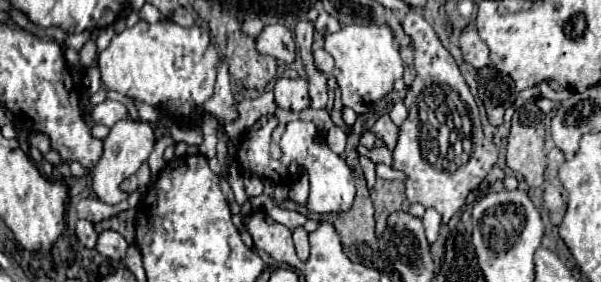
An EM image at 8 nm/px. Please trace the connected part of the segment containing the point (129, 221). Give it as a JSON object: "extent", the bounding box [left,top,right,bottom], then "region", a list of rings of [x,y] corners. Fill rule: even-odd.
{"extent":[95,209,137,243],"region":[[[135,209],[121,211],[115,217],[109,217],[105,221],[95,223],[95,229],[97,229],[97,233],[107,231],[107,229],[115,229],[115,231],[123,233],[129,243],[133,243],[133,239],[135,239],[135,213],[137,213]]]}

